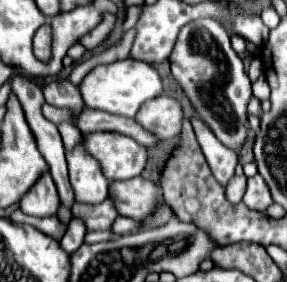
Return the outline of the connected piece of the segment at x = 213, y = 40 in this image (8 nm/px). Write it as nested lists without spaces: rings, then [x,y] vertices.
[[[209,18],[185,24],[177,36],[177,44],[173,46],[169,62],[173,78],[191,100],[199,118],[211,128],[211,132],[215,132],[221,144],[233,148],[239,154],[249,130],[247,104],[253,94],[243,60],[231,48],[229,32],[223,28],[223,24]]]

